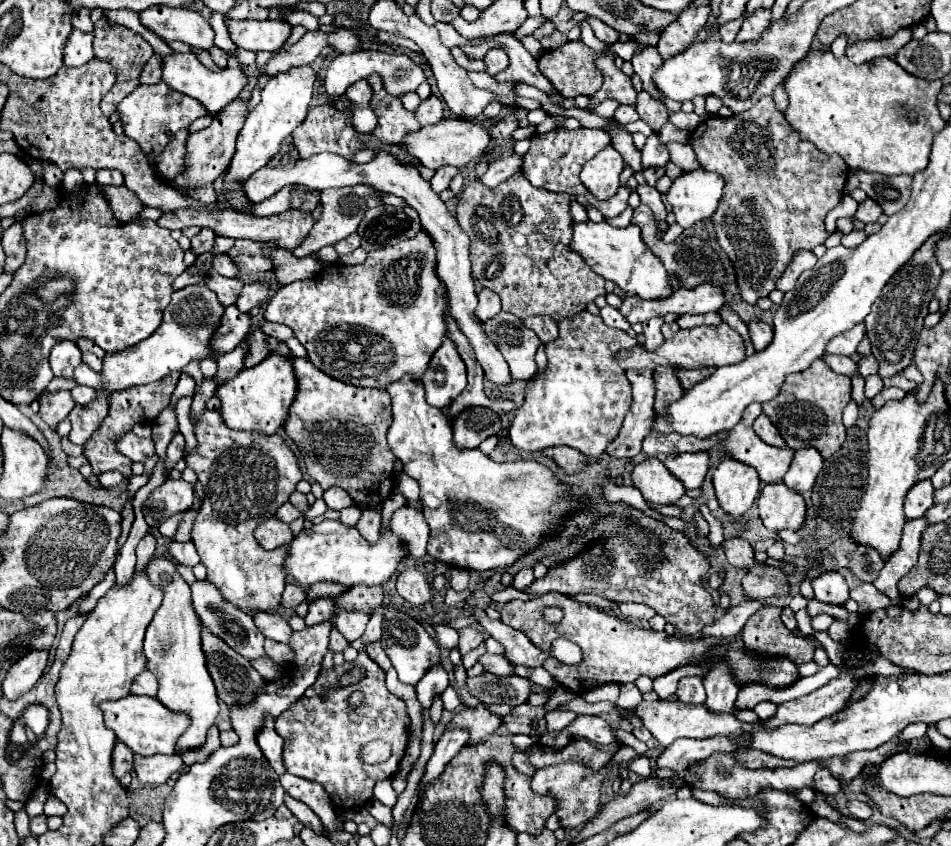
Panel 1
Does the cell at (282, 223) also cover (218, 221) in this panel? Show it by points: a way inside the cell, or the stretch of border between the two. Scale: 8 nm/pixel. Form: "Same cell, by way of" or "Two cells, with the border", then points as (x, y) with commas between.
Same cell, by way of (258, 225)

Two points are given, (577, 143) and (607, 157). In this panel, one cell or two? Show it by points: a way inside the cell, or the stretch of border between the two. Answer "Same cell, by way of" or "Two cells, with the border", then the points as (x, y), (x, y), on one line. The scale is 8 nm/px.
Two cells, with the border (611, 143), (602, 148), (592, 160), (588, 160), (583, 165), (580, 172), (580, 180), (594, 196), (603, 201), (617, 194), (621, 187)

